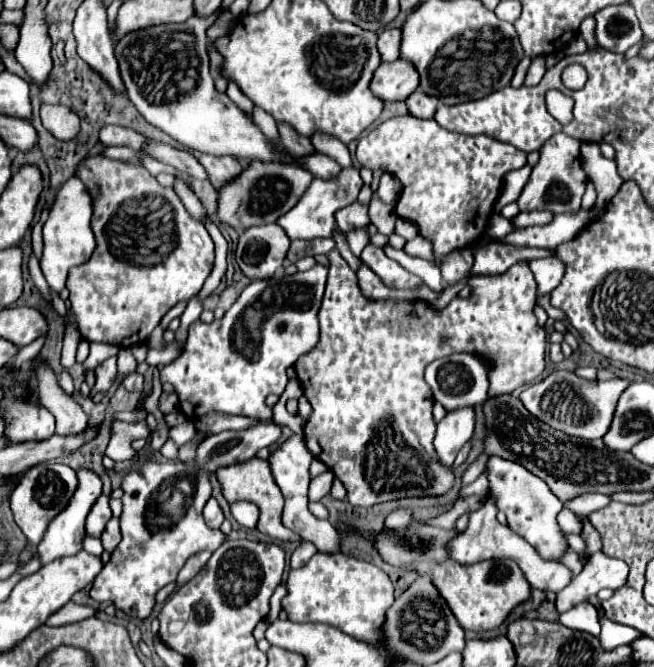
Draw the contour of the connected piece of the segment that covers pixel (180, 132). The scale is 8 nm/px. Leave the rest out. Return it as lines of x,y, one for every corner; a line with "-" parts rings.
223,7
207,17
191,17
181,25
153,25
143,31
125,33
115,43
115,59
125,83
127,95
137,111
157,129
171,135
179,143
199,153
233,155
239,161
283,161
297,163
309,169
317,179
333,179
341,167
327,155
313,153
295,161
291,155
279,155
275,147
263,137
257,125
233,101
217,93
209,71
207,37
205,31
217,21

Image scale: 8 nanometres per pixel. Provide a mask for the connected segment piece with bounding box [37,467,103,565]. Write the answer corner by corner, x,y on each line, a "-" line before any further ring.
77,469
77,491
73,493
73,499
69,501
69,507
65,507
65,511
61,511
61,515
57,515
57,519
53,519
53,523
49,523
47,531
45,531
45,539
41,539
37,551
41,557
41,563
49,563
57,557
65,557
65,555
75,555
83,549
83,537
85,537
85,517
89,513
89,509
93,507
93,503
97,501
97,497
101,495
103,489
103,481
99,479
99,475
91,469

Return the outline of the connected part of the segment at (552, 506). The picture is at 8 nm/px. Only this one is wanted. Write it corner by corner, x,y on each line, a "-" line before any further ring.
491,455
487,461
487,479
489,479
489,497
497,503
497,509
505,513
507,525
517,535
527,539
527,543
531,543
545,561
561,563
561,557
569,549
565,533
557,523
557,513
563,509
563,503
553,495
549,485
543,483
537,475
533,475
525,467
521,467
519,463
501,459
497,455

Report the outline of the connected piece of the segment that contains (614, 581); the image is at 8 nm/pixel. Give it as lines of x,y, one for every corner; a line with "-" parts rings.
593,553
583,571
557,593
557,611
565,613
573,605
587,601
591,595
597,595
601,589
619,589
627,581
629,567
621,559
607,557
603,553

